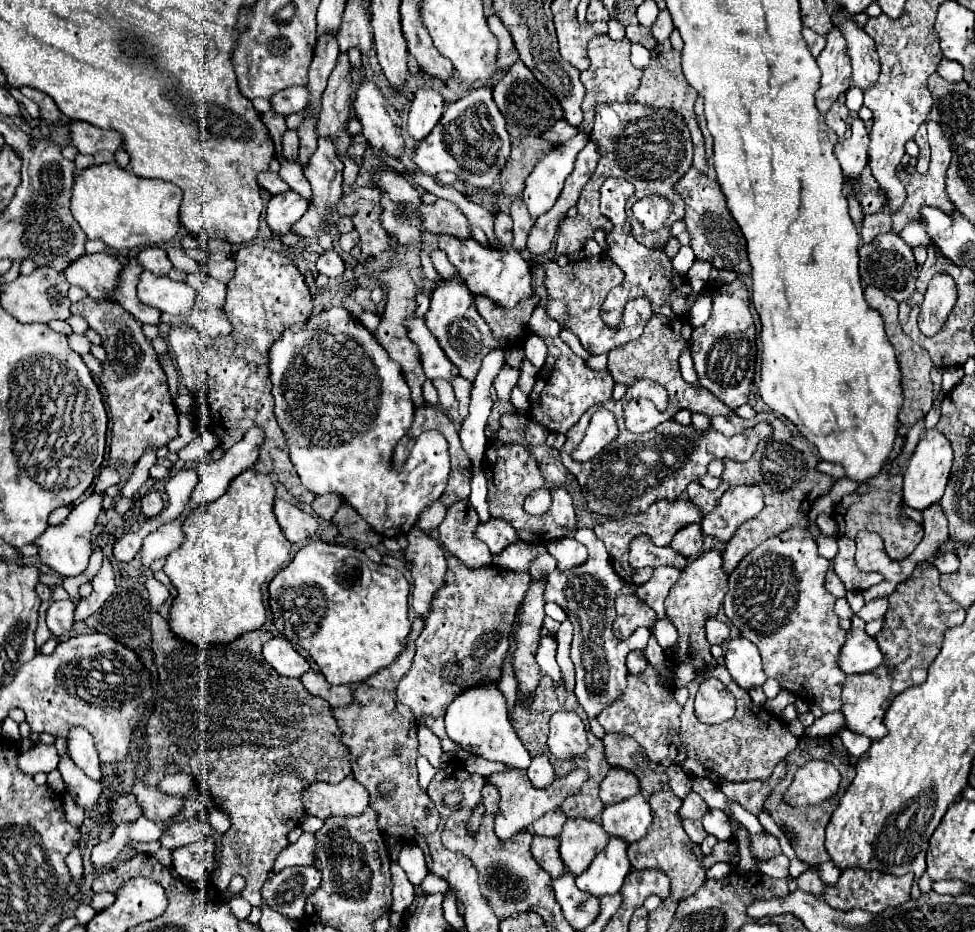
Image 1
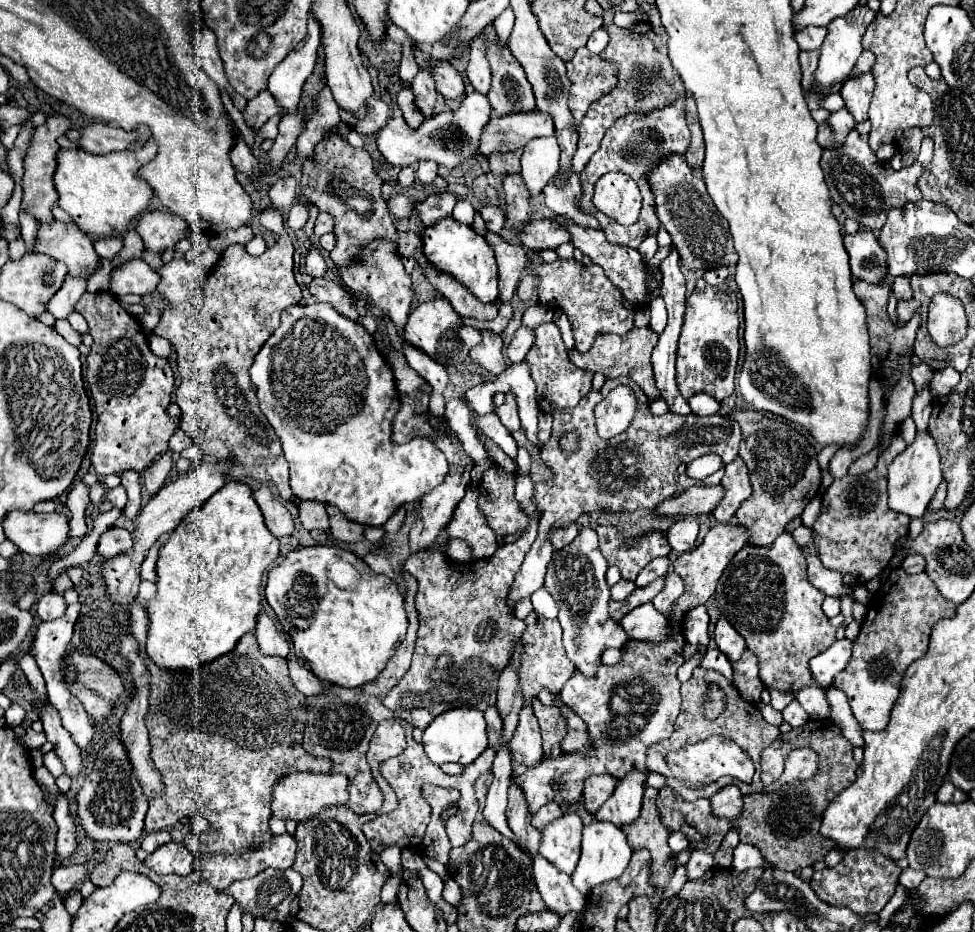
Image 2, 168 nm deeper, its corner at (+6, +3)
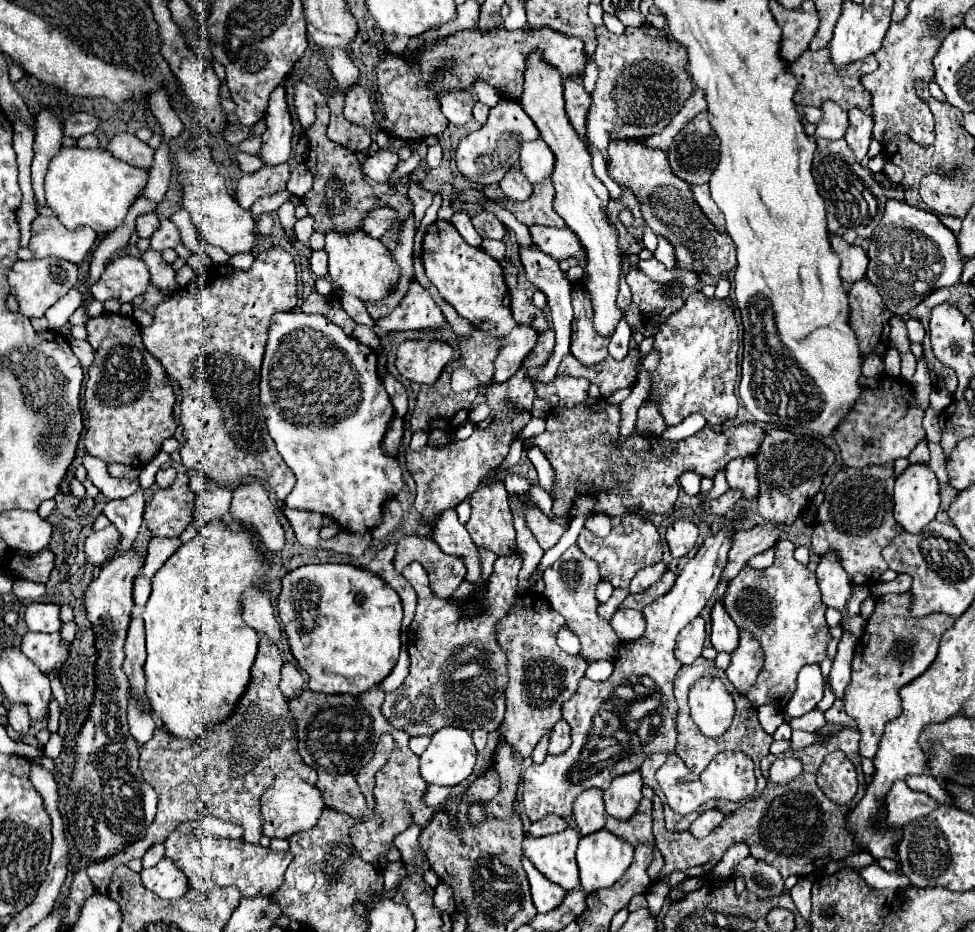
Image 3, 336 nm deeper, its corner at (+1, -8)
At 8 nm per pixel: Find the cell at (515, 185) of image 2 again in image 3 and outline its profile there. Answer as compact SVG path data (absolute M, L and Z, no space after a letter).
M509 168L507 174L503 176L503 180L499 182L499 188L503 190L503 194L511 200L527 200L529 194L533 192L531 182L525 178L525 174L519 168Z

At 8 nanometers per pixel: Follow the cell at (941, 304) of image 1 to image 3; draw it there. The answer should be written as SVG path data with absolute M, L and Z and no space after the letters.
M859 280L847 290L849 324L857 334L861 354L875 352L881 344L881 332L889 332L889 310L869 280Z

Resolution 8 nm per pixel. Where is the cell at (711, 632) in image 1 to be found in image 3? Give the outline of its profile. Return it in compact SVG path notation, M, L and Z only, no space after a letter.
M697 616L691 624L687 624L679 634L675 642L675 658L681 664L693 664L697 656L701 656L705 642L705 622L701 616Z

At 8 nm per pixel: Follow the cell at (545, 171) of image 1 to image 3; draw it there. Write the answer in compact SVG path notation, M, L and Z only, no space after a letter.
M543 140L523 142L519 150L519 164L531 184L541 182L553 172L553 152L543 144Z

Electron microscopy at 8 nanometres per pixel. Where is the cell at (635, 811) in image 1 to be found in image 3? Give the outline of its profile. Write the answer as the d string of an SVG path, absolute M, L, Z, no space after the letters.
M639 770L617 776L605 794L605 810L617 820L629 820L633 812L637 812L637 804L641 800L641 774Z

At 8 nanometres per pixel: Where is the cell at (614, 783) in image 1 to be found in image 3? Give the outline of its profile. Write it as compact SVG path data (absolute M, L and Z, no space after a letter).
M597 788L581 792L573 802L573 818L581 836L601 830L605 826L603 792Z

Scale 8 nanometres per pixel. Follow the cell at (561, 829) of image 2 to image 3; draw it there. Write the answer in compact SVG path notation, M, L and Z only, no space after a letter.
M567 828L553 836L525 836L523 854L525 858L551 882L559 884L563 890L579 888L575 848L579 842L579 832Z

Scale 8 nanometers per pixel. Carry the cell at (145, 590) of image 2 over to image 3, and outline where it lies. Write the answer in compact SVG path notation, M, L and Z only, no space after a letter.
M137 576L135 582L133 582L133 602L135 602L135 608L143 608L147 598L151 594L151 582L145 578L145 576Z

